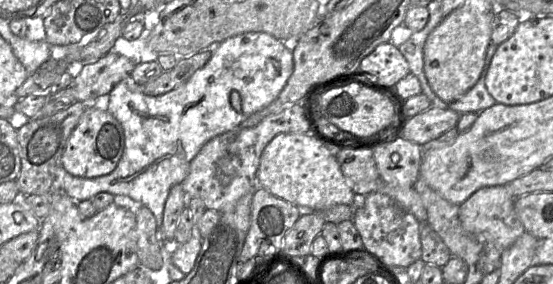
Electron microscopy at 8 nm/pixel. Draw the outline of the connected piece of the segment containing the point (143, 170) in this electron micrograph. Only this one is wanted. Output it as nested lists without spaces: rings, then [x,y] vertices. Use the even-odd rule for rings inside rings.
[[[248,32],[228,38],[213,48],[210,60],[186,82],[162,95],[149,96],[143,93],[141,87],[135,87],[131,81],[118,83],[102,101],[102,106],[125,130],[124,144],[127,150],[123,150],[112,172],[95,178],[73,176],[60,166],[56,171],[51,191],[61,191],[75,202],[92,199],[100,192],[108,192],[114,196],[128,196],[153,213],[159,228],[170,189],[175,184],[181,184],[186,178],[190,163],[201,147],[213,137],[235,129],[245,119],[267,107],[279,96],[293,73],[291,43],[293,42],[284,42],[264,32]],[[232,91],[238,92],[241,96],[240,109],[233,108],[230,103]]]

